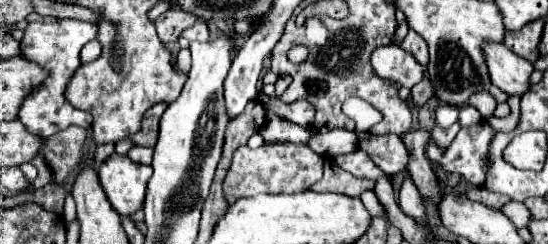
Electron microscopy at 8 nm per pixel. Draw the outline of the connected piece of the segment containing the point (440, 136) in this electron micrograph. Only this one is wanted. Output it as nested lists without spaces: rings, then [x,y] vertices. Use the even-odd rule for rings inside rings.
[[[458,124],[450,126],[450,128],[448,128],[448,132],[444,132],[442,128],[434,126],[434,130],[432,130],[432,140],[434,140],[440,148],[446,148],[446,146],[450,146],[450,142],[452,142],[452,140],[454,140],[454,136],[458,134],[458,130],[460,130],[460,126],[458,126]]]

